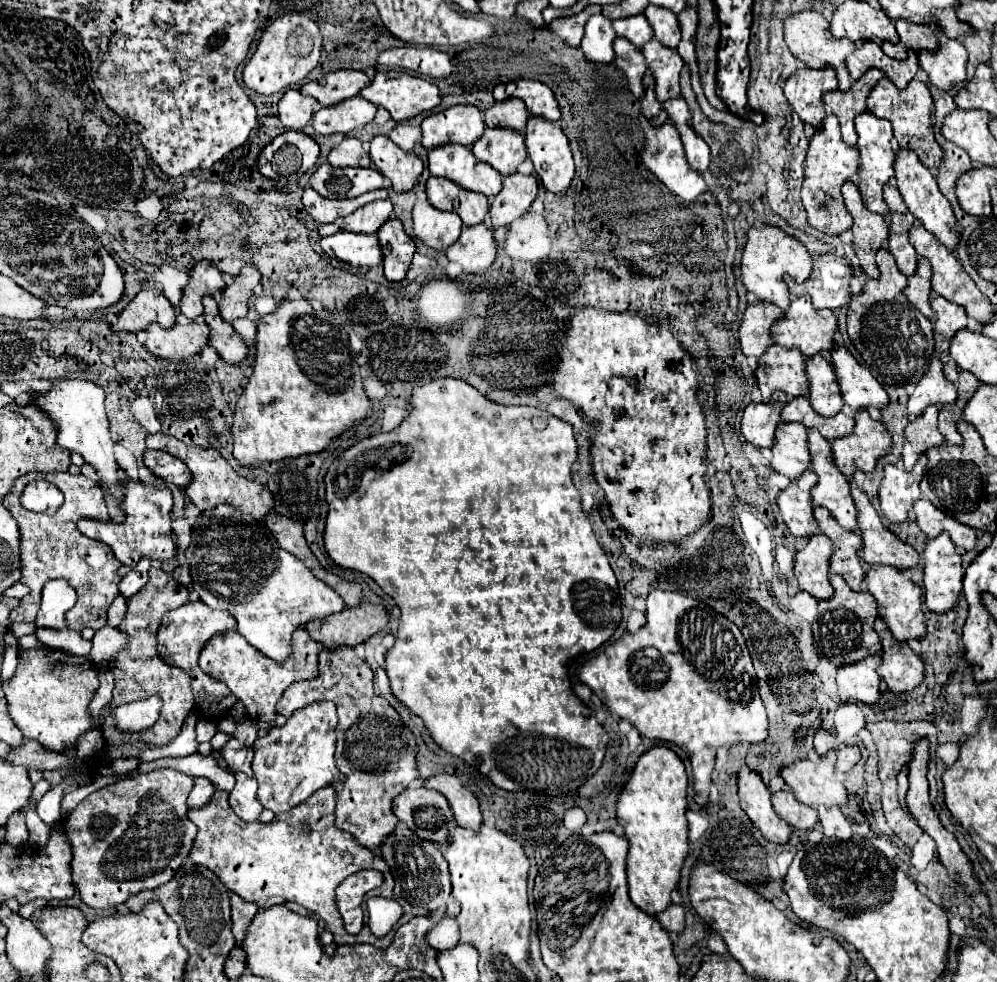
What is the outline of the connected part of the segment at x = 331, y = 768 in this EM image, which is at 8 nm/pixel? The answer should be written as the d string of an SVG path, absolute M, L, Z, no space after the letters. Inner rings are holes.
M314 702L296 710L284 726L272 728L254 742L252 770L258 780L258 800L264 808L274 814L288 812L316 790L344 780L344 774L334 764L336 724L338 716L334 702Z

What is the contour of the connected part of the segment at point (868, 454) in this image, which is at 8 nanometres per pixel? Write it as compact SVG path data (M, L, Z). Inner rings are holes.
M856 412L856 428L852 436L832 442L836 466L846 478L852 478L856 470L872 474L876 462L892 448L892 436L882 422L874 420L868 412Z

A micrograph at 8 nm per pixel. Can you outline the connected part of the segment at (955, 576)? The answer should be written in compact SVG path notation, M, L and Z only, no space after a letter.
M940 534L926 542L924 550L924 590L926 606L944 614L958 606L958 596L962 592L962 558L948 534Z

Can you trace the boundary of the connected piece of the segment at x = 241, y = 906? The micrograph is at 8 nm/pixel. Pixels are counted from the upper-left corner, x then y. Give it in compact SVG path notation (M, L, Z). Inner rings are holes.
M230 894L230 908L232 908L232 933L236 936L236 944L242 944L244 932L259 910L258 905L242 900L238 894Z

